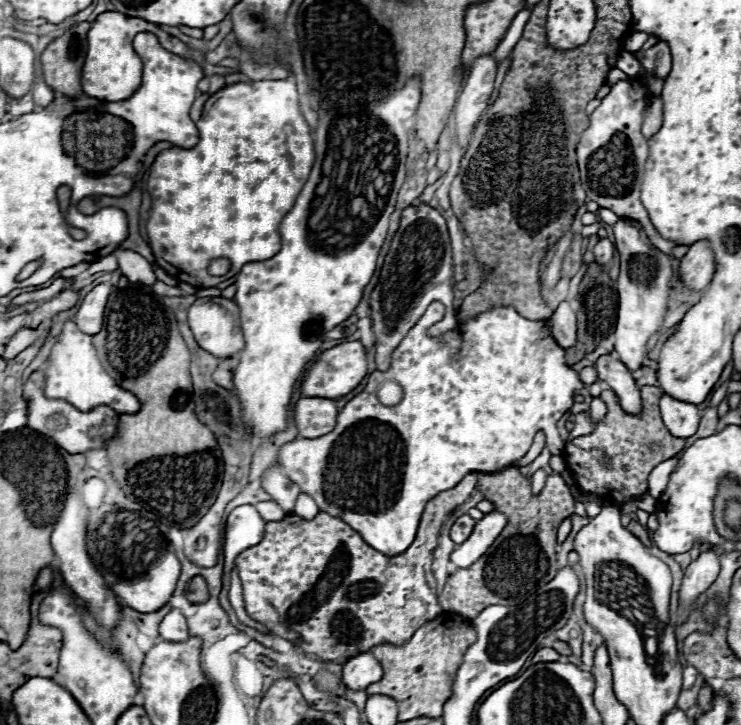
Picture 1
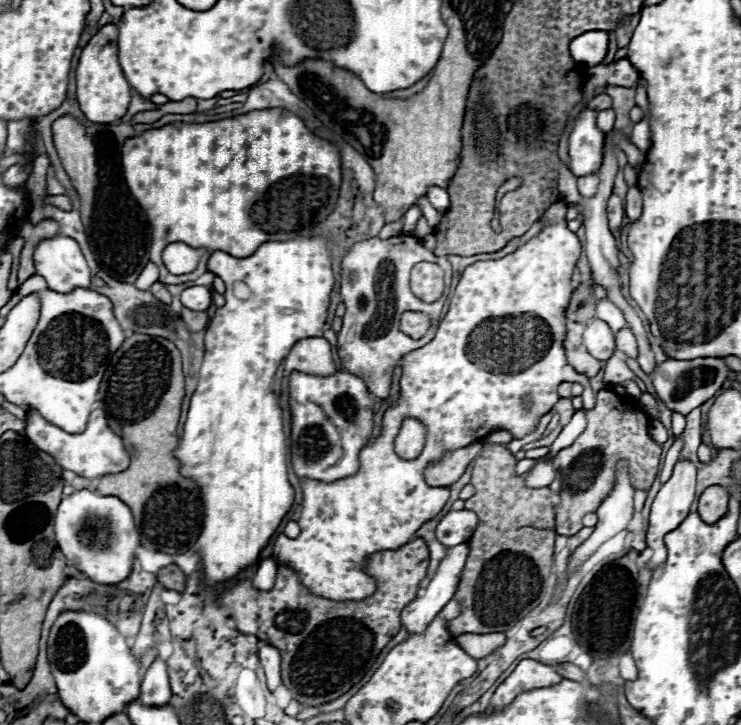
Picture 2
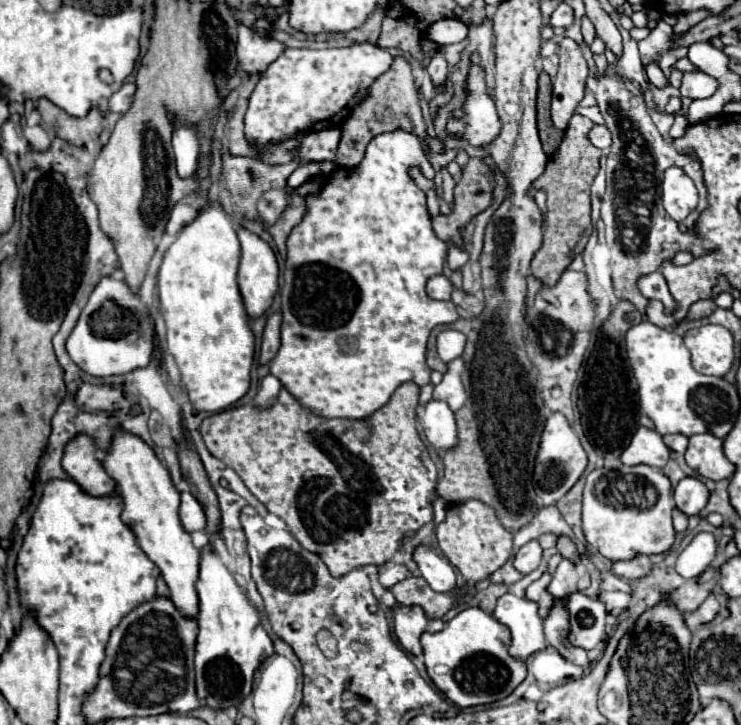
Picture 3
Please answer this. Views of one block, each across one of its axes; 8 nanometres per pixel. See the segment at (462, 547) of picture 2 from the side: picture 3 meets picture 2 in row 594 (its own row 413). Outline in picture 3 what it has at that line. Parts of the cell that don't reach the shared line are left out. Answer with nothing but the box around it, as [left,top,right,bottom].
[418,400,456,452]

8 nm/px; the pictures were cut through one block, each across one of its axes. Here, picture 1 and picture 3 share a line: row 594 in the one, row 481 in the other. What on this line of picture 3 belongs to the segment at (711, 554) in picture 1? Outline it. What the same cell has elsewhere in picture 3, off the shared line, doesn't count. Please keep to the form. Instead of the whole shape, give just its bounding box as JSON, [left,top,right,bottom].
[674,478,708,516]

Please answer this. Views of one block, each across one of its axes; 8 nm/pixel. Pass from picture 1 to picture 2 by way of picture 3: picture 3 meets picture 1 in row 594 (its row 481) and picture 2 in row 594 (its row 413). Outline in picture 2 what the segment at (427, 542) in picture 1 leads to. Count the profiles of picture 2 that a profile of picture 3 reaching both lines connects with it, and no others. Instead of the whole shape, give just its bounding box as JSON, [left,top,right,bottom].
[216,538,430,706]

